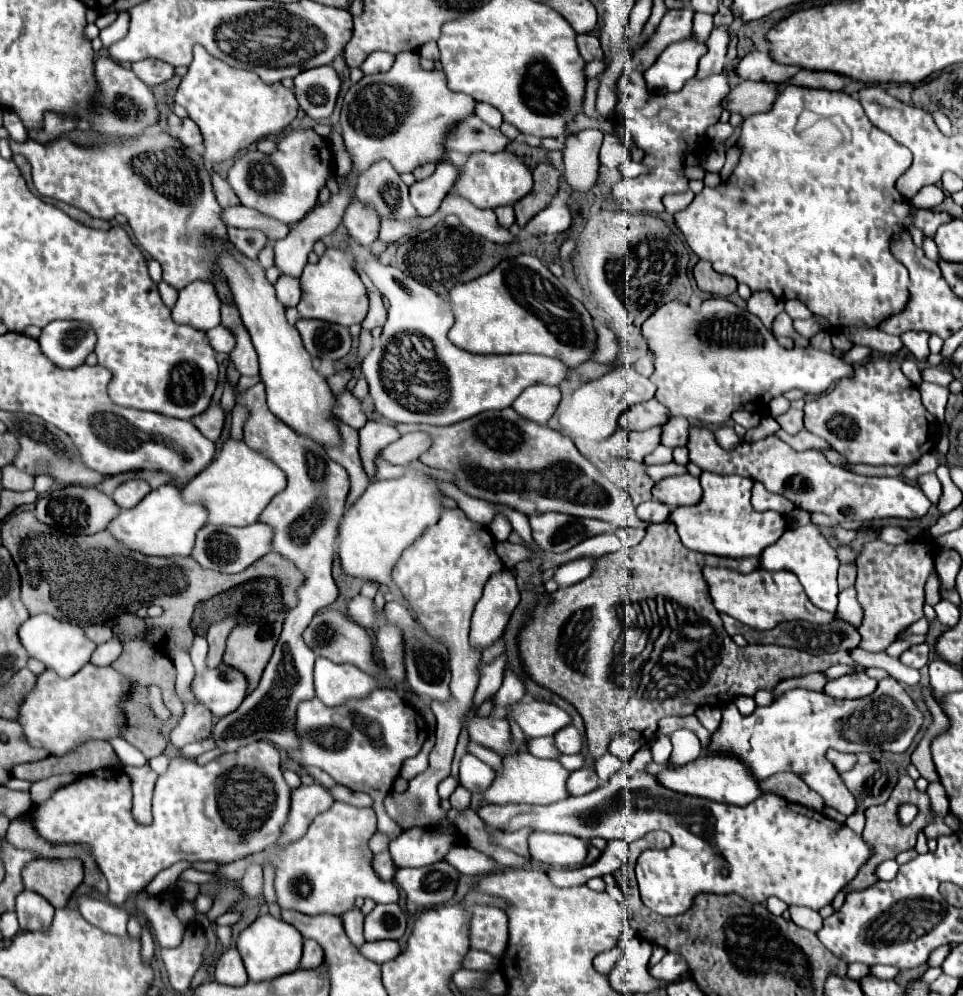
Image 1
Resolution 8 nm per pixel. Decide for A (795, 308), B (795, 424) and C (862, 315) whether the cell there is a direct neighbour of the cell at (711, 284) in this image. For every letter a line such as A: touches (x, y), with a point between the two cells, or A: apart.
A: apart
B: apart
C: touches (717, 271)

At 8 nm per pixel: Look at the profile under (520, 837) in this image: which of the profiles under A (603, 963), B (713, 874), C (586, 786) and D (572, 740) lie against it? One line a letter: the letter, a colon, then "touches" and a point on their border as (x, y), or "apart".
A: apart
B: touches (509, 831)
C: apart
D: apart

